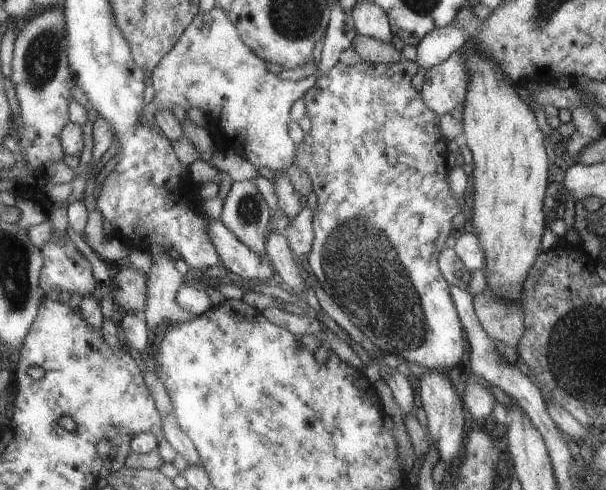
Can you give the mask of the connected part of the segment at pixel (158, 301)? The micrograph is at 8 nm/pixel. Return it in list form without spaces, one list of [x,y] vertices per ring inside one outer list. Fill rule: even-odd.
[[[151,245],[145,251],[151,255],[151,267],[145,281],[145,307],[141,317],[145,321],[145,327],[151,330],[165,319],[171,322],[193,321],[196,315],[185,313],[177,303],[175,295],[179,287],[183,285],[181,273],[174,267],[174,262],[165,255],[166,249],[159,245]]]

